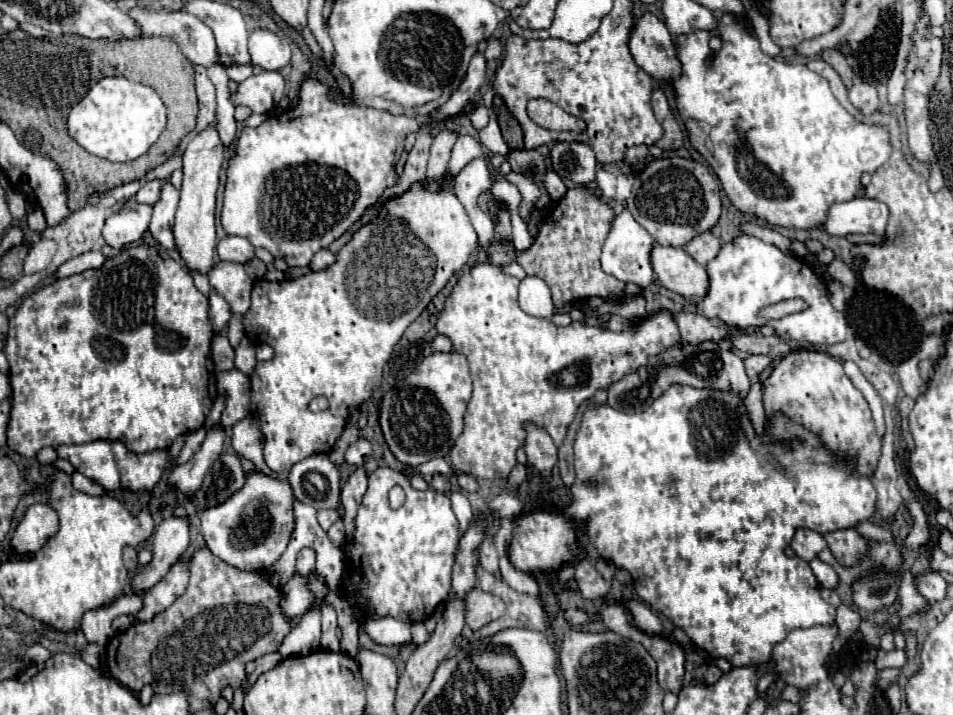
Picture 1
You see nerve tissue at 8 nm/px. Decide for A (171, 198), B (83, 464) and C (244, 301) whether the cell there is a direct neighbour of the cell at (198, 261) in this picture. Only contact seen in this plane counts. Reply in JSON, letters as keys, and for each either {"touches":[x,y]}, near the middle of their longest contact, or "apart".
{"A":{"touches":[174,220]},"B":"apart","C":{"touches":[211,267]}}

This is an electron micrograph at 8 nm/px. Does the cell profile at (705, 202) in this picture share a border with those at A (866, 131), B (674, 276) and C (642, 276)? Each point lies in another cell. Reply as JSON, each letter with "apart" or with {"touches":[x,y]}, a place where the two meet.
{"A":{"touches":[714,176]},"B":{"touches":[669,245]},"C":{"touches":[640,224]}}

